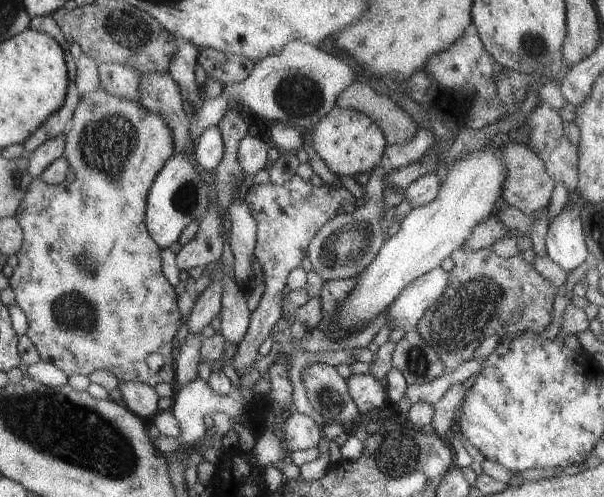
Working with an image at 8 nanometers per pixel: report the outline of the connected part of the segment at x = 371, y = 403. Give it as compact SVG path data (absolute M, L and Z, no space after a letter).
M352 373L346 382L348 382L348 392L360 413L387 406L389 401L385 389L386 385L380 380L376 380L372 374Z

